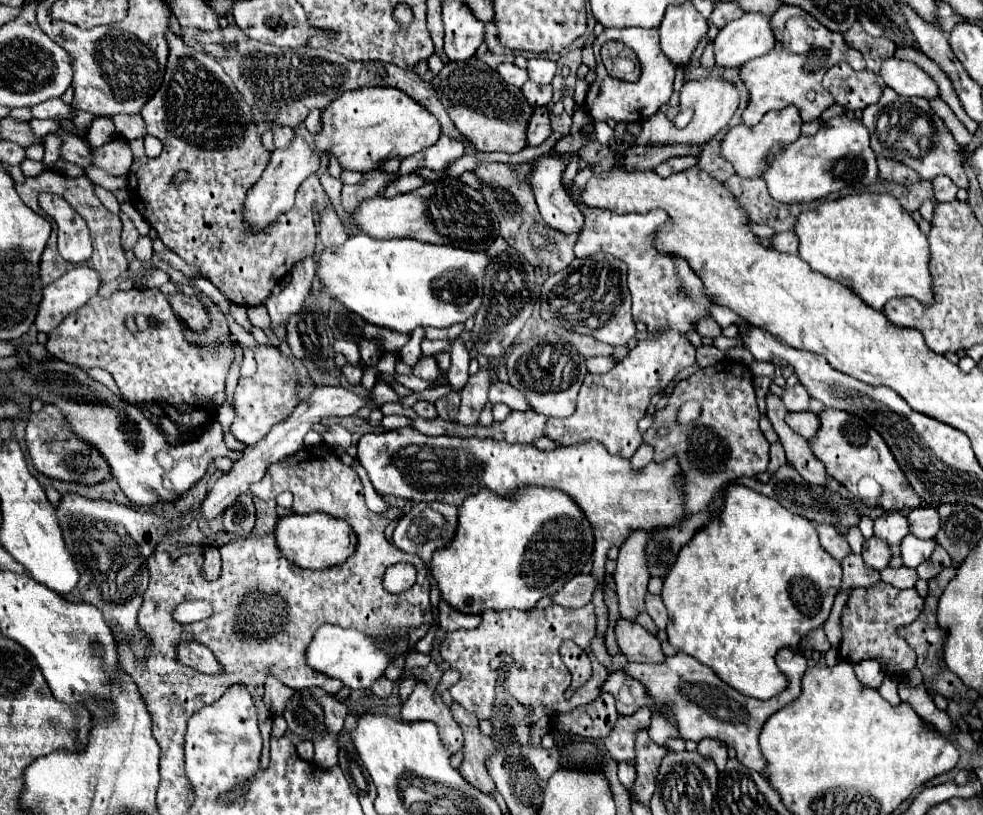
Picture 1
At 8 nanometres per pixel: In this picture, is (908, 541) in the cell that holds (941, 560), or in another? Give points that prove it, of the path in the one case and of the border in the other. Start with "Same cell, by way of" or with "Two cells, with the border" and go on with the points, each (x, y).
Two cells, with the border (916, 569), (917, 566), (919, 566), (919, 564), (926, 562), (931, 557), (931, 554), (933, 554), (933, 550), (935, 549), (935, 540)

